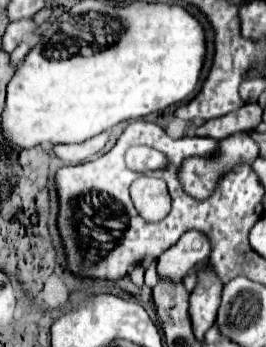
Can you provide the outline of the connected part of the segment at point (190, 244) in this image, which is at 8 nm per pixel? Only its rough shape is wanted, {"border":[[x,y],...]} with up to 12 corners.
{"border":[[186,232],[158,258],[158,276],[178,284],[204,262],[208,238]]}

